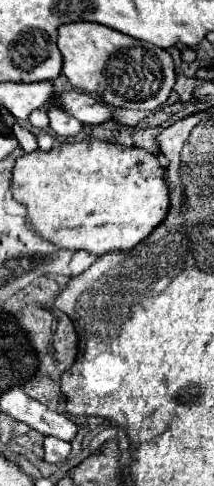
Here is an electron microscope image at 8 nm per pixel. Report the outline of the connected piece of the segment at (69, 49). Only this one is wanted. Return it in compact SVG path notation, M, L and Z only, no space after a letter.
M87 21L63 25L59 27L57 47L63 53L63 75L71 85L103 99L107 105L155 111L167 103L175 87L175 63L165 49L127 37L105 25Z

